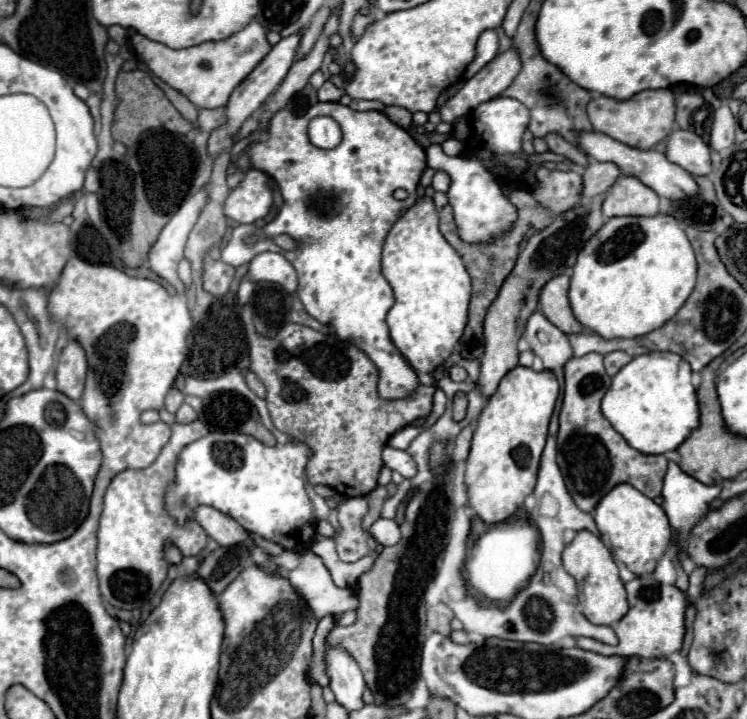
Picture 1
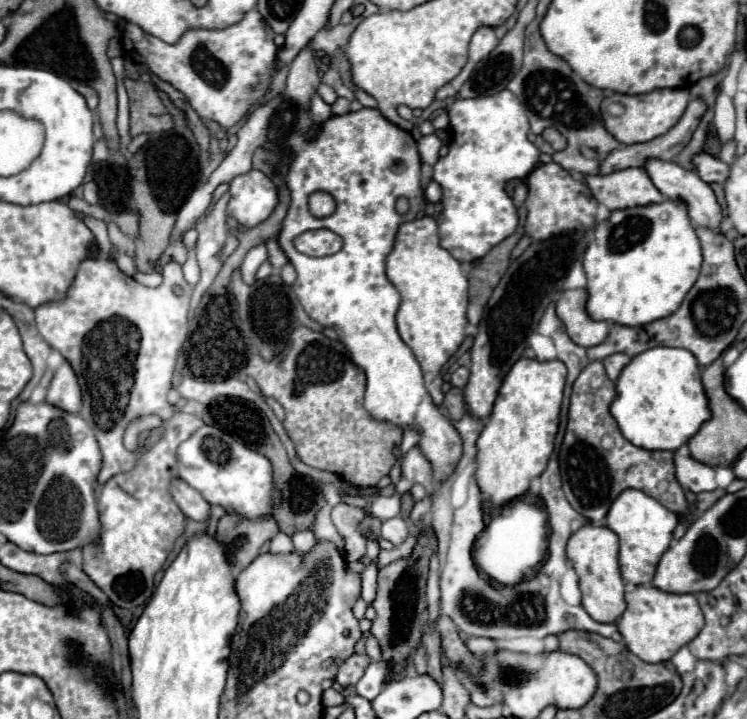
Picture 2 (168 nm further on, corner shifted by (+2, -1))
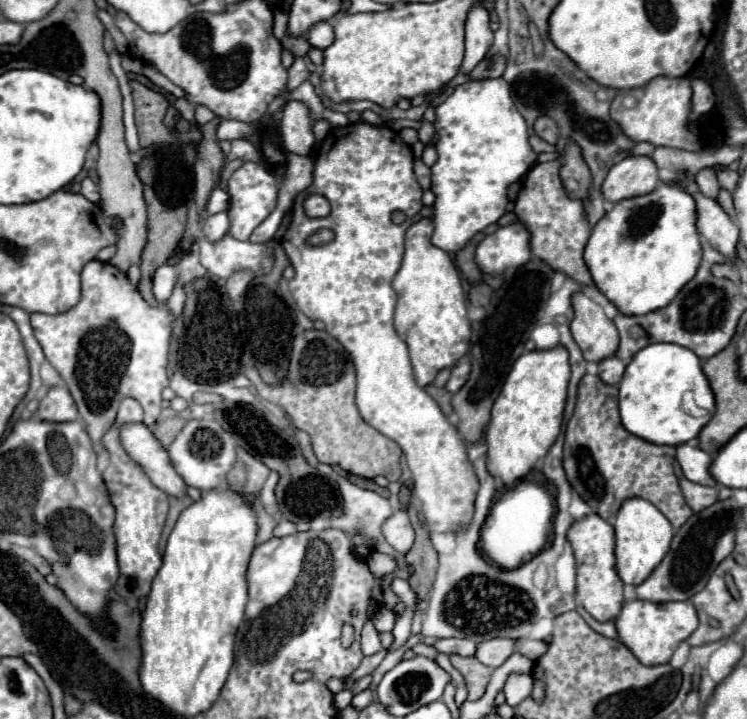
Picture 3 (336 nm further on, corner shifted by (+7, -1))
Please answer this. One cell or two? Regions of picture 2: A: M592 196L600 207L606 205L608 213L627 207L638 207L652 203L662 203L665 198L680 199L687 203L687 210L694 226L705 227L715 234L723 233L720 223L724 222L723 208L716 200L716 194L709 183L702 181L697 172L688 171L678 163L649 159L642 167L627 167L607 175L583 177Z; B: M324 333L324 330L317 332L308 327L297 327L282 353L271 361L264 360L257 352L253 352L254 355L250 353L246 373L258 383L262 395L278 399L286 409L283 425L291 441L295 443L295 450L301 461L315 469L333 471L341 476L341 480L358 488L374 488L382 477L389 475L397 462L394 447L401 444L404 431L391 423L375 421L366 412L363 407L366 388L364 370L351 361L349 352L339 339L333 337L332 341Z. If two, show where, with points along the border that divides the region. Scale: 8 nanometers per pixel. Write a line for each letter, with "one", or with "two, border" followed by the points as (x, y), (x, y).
A: two, border (643, 166), (651, 182), (665, 197)
B: one

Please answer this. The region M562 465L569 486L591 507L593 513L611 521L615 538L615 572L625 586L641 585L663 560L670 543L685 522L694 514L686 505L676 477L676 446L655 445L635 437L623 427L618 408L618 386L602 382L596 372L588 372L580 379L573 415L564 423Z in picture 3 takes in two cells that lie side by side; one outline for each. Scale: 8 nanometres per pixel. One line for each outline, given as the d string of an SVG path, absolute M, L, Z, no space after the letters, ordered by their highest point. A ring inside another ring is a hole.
M591 372L583 375L578 383L573 415L564 423L563 432L562 465L567 482L599 517L611 521L621 503L631 497L642 497L651 501L669 519L674 530L679 530L693 516L694 511L686 505L680 489L680 480L676 477L676 446L648 443L623 427L618 408L618 386L602 382L596 372L593 372L593 375Z
M642 497L625 499L612 518L611 524L616 538L615 572L625 586L629 586L629 583L631 588L641 585L668 553L676 530L651 501Z

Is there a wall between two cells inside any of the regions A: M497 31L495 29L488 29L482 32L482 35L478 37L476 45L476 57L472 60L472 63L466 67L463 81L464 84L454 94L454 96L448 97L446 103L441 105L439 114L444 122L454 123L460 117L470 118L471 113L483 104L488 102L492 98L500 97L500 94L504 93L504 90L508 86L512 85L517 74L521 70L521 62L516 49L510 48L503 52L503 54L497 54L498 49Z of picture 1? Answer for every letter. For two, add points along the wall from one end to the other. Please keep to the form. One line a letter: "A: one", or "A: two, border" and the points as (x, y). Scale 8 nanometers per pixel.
A: two, border (497, 54), (480, 69), (464, 82)

